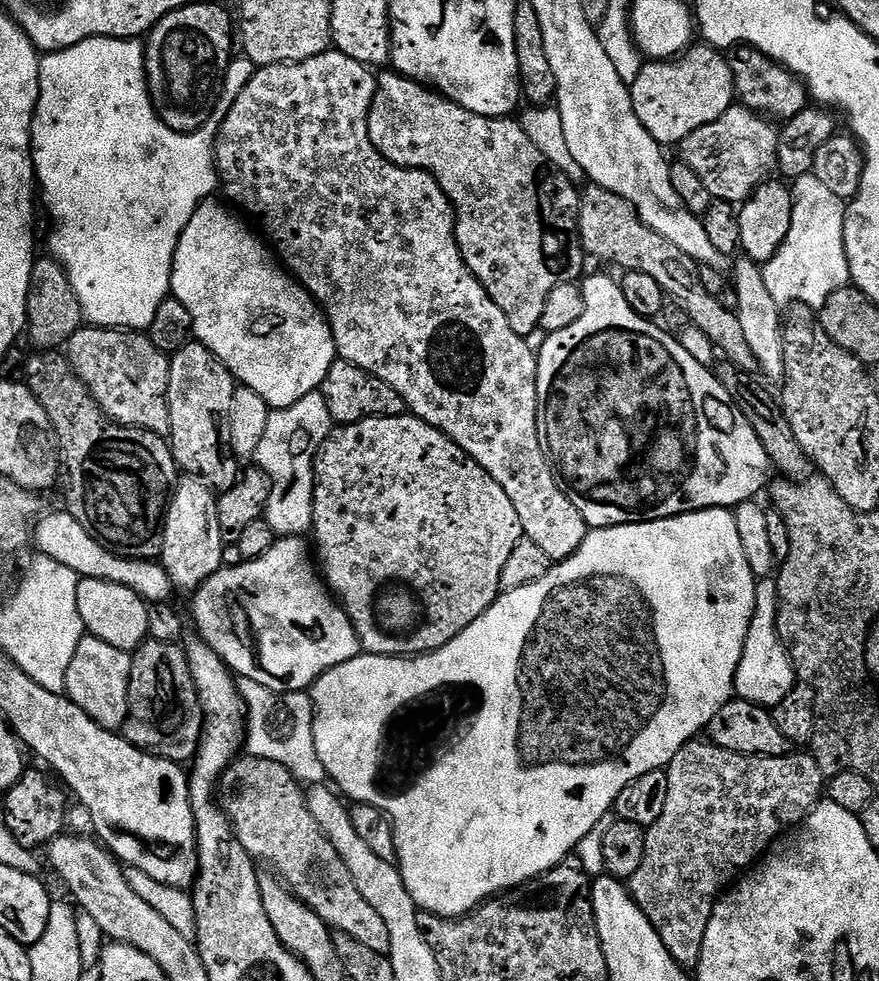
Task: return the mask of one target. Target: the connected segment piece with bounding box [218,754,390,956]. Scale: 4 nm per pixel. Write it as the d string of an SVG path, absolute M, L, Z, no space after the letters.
M241 755L220 776L218 803L232 823L236 840L242 842L253 860L264 866L272 863L271 871L288 885L289 890L302 903L310 906L310 910L314 910L314 914L318 914L318 918L322 918L322 922L326 922L329 928L350 934L352 938L358 938L362 946L370 946L370 950L387 956L390 950L390 930L386 930L386 922L382 922L378 910L374 910L374 906L370 906L370 902L362 898L361 891L356 889L350 870L346 870L346 862L342 862L338 850L334 850L334 842L326 838L322 826L318 826L314 820L305 789L299 780L292 777L290 770L286 770L286 766L278 766L278 762L270 762L266 758Z

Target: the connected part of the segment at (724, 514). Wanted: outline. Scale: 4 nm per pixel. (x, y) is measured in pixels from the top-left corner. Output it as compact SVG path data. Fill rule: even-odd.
M707 508L701 512L688 512L684 516L672 516L669 520L655 520L645 524L619 524L613 528L598 528L589 531L578 551L570 558L553 563L546 578L538 578L538 582L530 582L530 586L522 586L518 590L510 590L497 596L496 601L477 620L470 622L470 626L466 626L466 630L462 630L462 634L458 634L458 638L446 642L446 646L433 652L426 652L423 656L361 654L355 656L350 662L342 662L342 666L334 666L329 672L322 673L310 689L310 719L314 750L318 750L318 758L322 758L322 762L326 766L328 780L349 801L378 806L378 810L382 810L391 818L394 826L398 867L406 882L406 890L410 890L410 898L414 898L417 909L422 912L432 912L435 916L449 918L466 916L485 900L490 900L505 890L519 888L569 859L570 854L575 853L576 847L582 842L582 838L586 838L586 834L590 834L590 830L594 830L594 826L598 826L598 818L609 815L615 809L618 794L622 794L622 790L626 790L626 786L630 786L630 782L642 778L642 774L667 769L674 754L678 754L678 750L682 750L682 746L686 746L689 740L697 739L707 729L714 714L718 714L718 710L722 710L722 706L728 700L733 699L738 662L742 662L746 634L750 634L750 622L754 618L757 583L758 577L750 570L750 565L746 563L746 554L742 551L742 538L738 538L738 522L735 515L726 508ZM412 727L428 728L428 752L423 752L420 748L408 748L403 752L402 749L396 748L396 744L400 744L404 740L404 728Z

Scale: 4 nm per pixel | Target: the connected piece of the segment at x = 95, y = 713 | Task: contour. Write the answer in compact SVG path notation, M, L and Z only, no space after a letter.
M85 634L78 642L78 650L74 650L70 670L66 670L64 692L68 699L76 703L94 722L104 728L119 729L128 714L131 669L131 652L123 652L118 650L118 646L110 646L110 642L102 642L102 638Z

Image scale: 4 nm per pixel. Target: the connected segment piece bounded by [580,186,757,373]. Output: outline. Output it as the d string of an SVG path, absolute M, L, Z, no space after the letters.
M588 186L580 192L580 245L589 257L597 256L606 263L616 263L624 272L645 272L662 286L665 297L676 301L691 320L691 327L702 330L710 338L713 348L727 363L736 364L743 372L757 371L754 350L746 344L742 322L733 309L722 306L702 286L700 268L690 254L682 254L674 242L666 242L662 234L650 230L636 215L634 206L618 194L605 188Z

